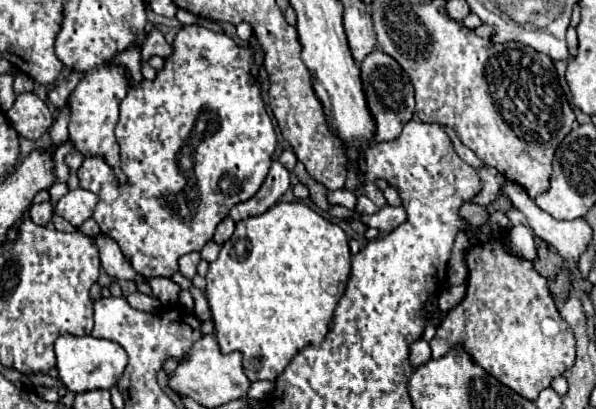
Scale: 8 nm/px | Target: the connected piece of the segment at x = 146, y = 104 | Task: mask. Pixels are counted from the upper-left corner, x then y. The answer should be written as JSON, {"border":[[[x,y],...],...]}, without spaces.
{"border":[[[182,26],[180,32],[176,34],[174,42],[172,42],[172,54],[168,58],[164,58],[164,68],[156,72],[154,80],[142,80],[140,84],[130,84],[126,98],[120,102],[120,118],[116,122],[116,140],[120,146],[120,168],[126,174],[126,184],[118,184],[114,170],[106,164],[106,160],[102,156],[86,156],[80,170],[78,170],[78,180],[80,180],[80,188],[92,190],[100,200],[94,208],[92,218],[96,220],[96,224],[100,226],[102,234],[110,236],[122,250],[122,254],[130,260],[132,268],[142,274],[142,276],[166,276],[170,278],[172,274],[178,272],[178,258],[188,254],[188,252],[200,252],[202,246],[206,242],[212,240],[214,230],[218,226],[220,220],[224,220],[230,212],[230,208],[238,202],[246,202],[248,198],[252,198],[258,188],[262,186],[270,164],[272,164],[272,154],[276,150],[276,134],[274,134],[274,126],[272,120],[266,112],[262,94],[260,94],[260,84],[252,78],[250,74],[250,66],[254,62],[254,52],[250,46],[238,46],[232,38],[228,38],[226,34],[220,32],[212,32],[208,28],[202,26]]]}

